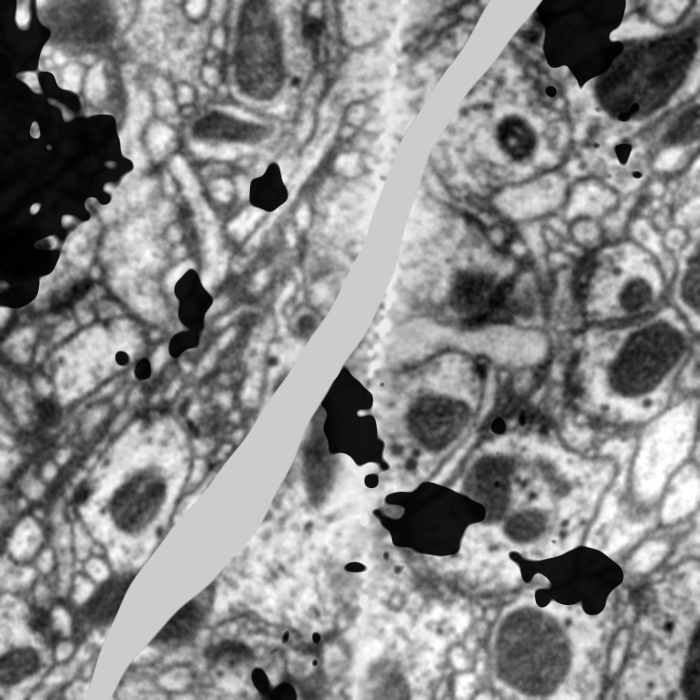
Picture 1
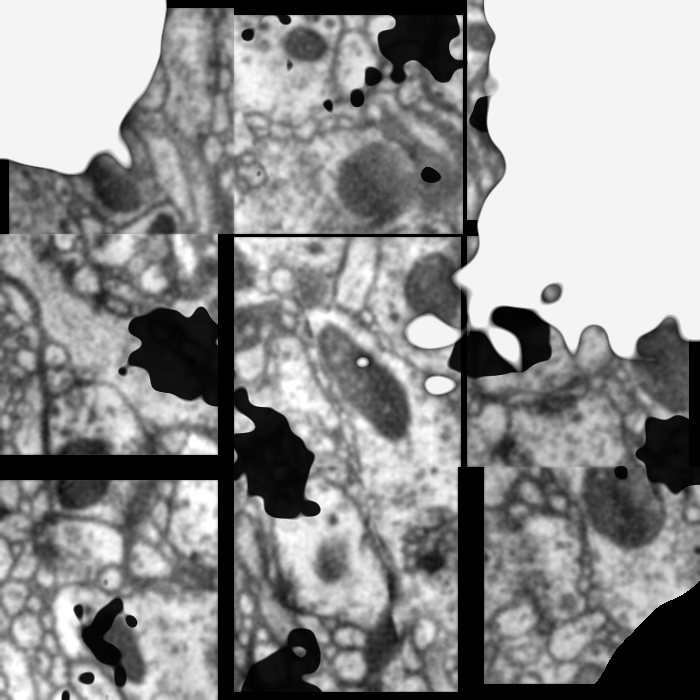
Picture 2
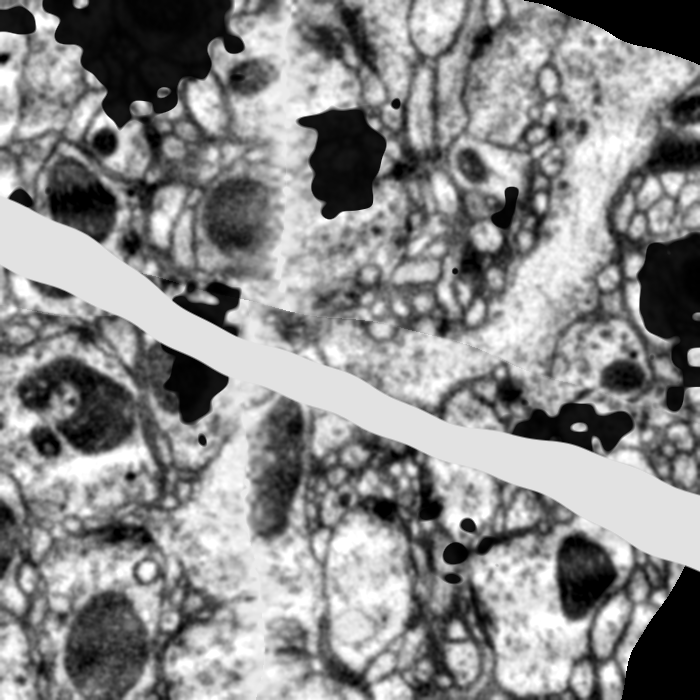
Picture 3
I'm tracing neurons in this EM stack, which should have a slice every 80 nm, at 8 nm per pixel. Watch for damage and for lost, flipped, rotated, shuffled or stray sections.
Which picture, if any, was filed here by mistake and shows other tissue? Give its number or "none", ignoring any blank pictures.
none

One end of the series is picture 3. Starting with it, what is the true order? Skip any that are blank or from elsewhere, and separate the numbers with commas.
3, 2, 1

